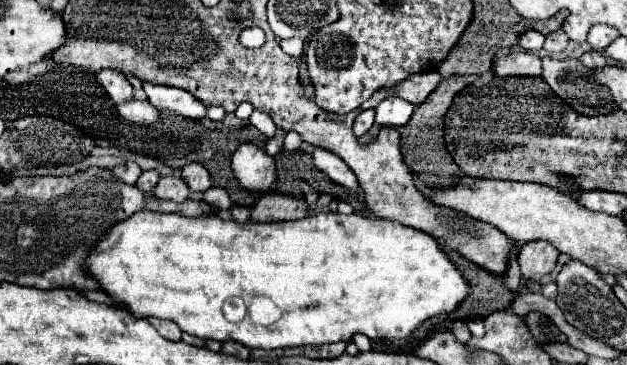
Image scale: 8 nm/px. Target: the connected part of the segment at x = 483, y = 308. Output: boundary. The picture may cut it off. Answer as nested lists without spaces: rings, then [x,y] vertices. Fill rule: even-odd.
[[[454,254],[450,256],[450,262],[456,264],[456,268],[466,276],[470,284],[470,296],[458,304],[454,312],[448,314],[450,320],[474,320],[474,318],[486,318],[490,312],[504,310],[504,276],[492,276],[486,270],[478,268],[476,264],[468,262],[466,258]],[[456,256],[456,258],[454,258]],[[458,262],[462,262],[458,266]]]

